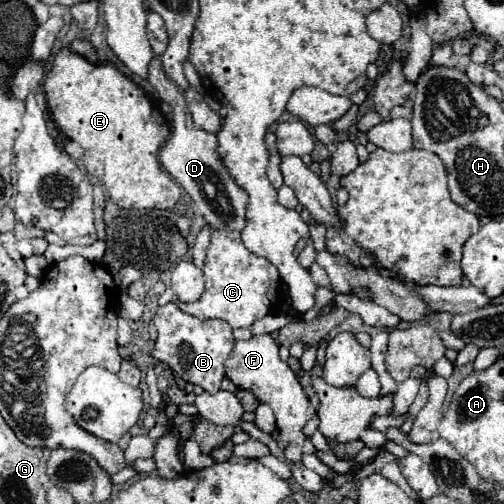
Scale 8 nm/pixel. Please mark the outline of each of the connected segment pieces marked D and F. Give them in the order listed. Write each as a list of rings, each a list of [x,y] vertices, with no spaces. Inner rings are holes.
[[[158,58],[152,60],[148,70],[148,82],[152,88],[160,94],[160,98],[172,106],[174,118],[172,118],[172,136],[160,150],[160,164],[170,172],[170,176],[190,194],[190,198],[196,204],[196,210],[206,218],[206,222],[218,230],[242,230],[246,226],[246,206],[248,206],[248,194],[230,178],[222,156],[218,154],[216,146],[216,134],[206,132],[202,128],[194,128],[192,116],[186,108],[184,94],[178,92],[178,86],[168,80],[168,76],[162,70],[162,62]]]
[[[270,334],[252,336],[250,340],[236,340],[232,354],[226,360],[226,376],[238,386],[256,396],[258,402],[268,404],[276,414],[276,426],[280,432],[284,432],[290,440],[290,444],[302,446],[306,436],[302,432],[304,424],[316,414],[316,408],[306,398],[296,374],[292,368],[280,360],[278,356],[278,344]]]

